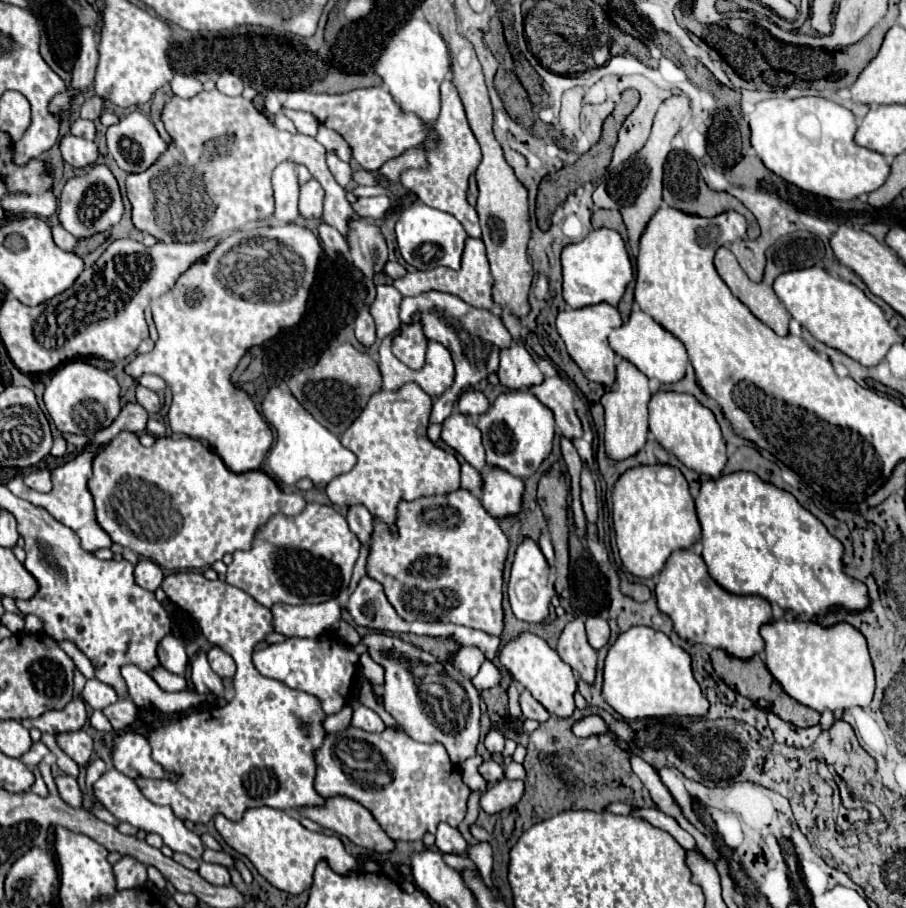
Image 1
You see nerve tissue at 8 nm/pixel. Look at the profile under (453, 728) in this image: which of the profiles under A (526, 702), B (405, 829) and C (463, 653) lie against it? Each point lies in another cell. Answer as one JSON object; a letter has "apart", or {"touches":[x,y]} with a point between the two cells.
{"A":"apart","B":{"touches":[430,743]},"C":{"touches":[460,670]}}

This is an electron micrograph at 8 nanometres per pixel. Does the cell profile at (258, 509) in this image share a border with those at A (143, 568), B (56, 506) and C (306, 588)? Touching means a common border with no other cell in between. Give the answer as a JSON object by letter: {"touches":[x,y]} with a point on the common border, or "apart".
{"A":{"touches":[153,562]},"B":{"touches":[92,498]},"C":{"touches":[265,524]}}

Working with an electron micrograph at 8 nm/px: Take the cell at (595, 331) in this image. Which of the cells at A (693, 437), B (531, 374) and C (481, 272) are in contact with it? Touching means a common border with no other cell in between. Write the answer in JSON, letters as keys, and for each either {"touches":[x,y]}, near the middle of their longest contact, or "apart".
{"A":"apart","B":"apart","C":"apart"}

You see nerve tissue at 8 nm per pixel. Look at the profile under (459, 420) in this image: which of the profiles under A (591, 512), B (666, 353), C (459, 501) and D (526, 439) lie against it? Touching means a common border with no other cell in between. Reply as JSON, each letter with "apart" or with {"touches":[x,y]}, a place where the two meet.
{"A":"apart","B":"apart","C":"apart","D":{"touches":[482,441]}}

